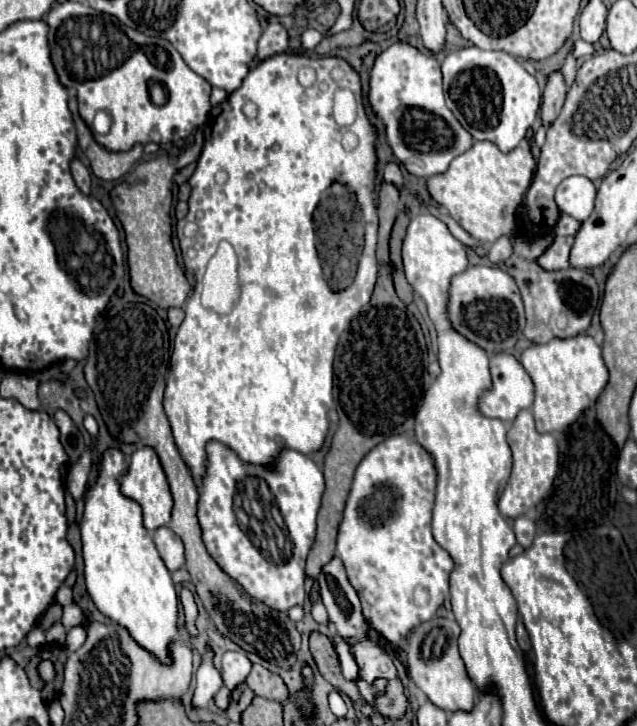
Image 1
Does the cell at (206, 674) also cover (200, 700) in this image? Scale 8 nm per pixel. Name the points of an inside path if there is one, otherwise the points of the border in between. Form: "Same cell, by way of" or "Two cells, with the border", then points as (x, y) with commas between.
Same cell, by way of (207, 691)

